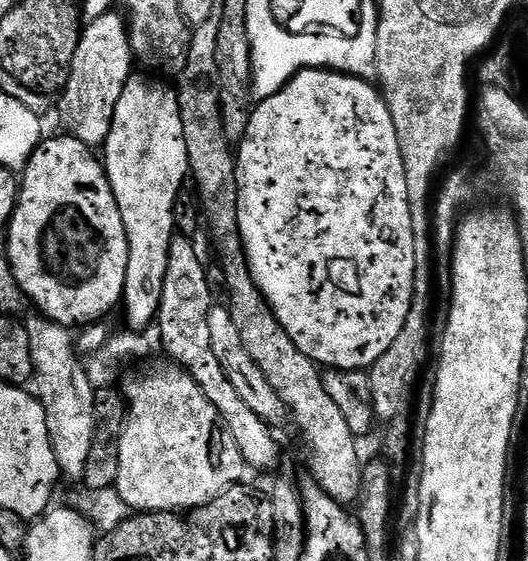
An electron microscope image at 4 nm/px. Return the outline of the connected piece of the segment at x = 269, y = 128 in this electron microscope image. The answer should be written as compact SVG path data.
M308 69L298 71L273 97L260 99L251 111L249 129L237 144L237 170L239 172L239 196L237 197L237 221L241 225L241 237L253 273L257 289L269 301L281 329L293 337L293 345L305 353L320 368L337 371L362 371L370 369L397 341L397 333L405 329L405 317L409 317L411 302L415 296L415 250L413 249L413 217L409 213L409 189L405 185L405 165L401 157L401 145L397 145L397 129L393 129L393 117L387 102L366 78L344 75L341 71Z

